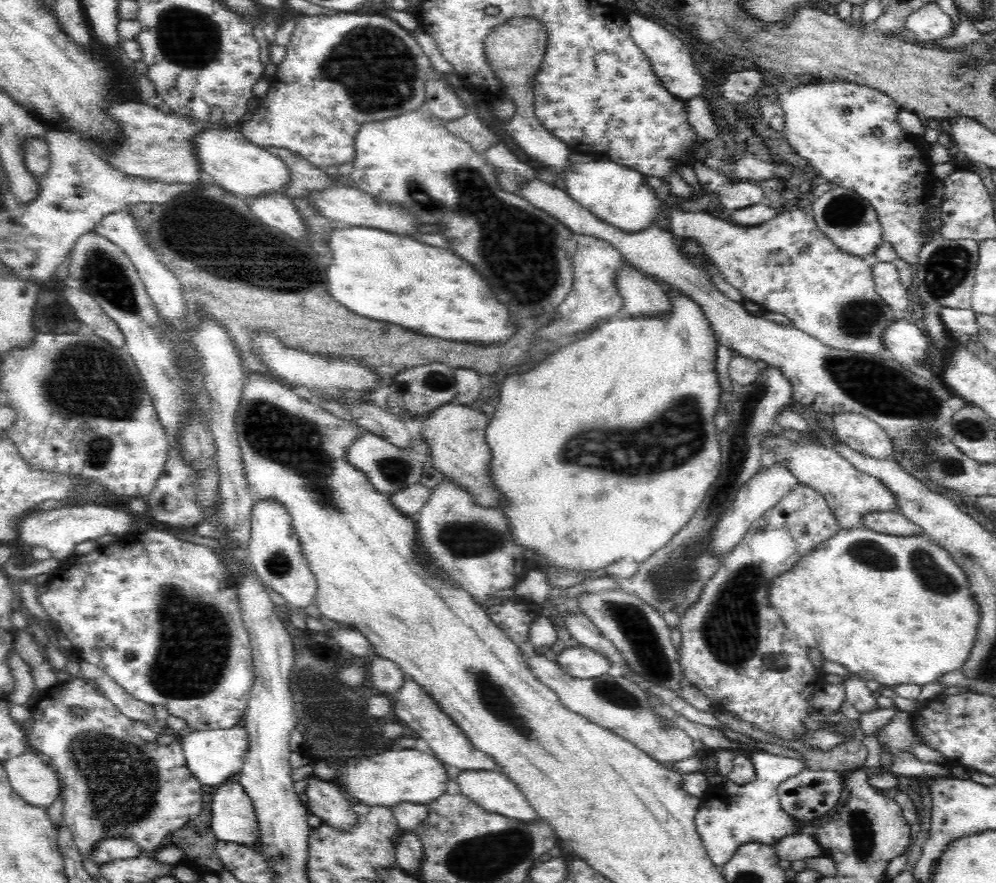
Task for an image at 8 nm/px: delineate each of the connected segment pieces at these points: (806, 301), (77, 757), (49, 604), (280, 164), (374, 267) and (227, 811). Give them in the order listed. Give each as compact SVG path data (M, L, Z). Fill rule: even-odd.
M665 202L665 220L674 236L692 236L698 240L718 268L720 274L737 288L744 300L759 304L770 312L780 312L791 324L807 335L818 339L828 347L855 354L877 355L883 351L885 328L901 316L875 291L873 266L878 262L875 255L854 256L842 252L833 240L818 228L811 212L792 210L779 212L772 220L752 227L732 226L732 223L714 217L704 211L683 210L678 205Z
M68 678L66 682L68 682L68 684L62 686L64 690L54 692L54 694L58 694L56 698L44 696L44 698L37 700L32 707L32 727L27 731L27 742L30 746L36 748L34 752L39 751L42 752L42 754L46 754L46 756L50 756L49 764L57 770L61 784L64 786L64 789L61 790L61 796L63 798L62 824L70 829L74 844L76 844L80 855L84 858L90 859L91 850L94 849L100 841L108 837L132 837L134 841L138 842L142 851L159 850L162 841L172 832L176 832L179 828L186 826L190 820L194 820L194 818L200 814L203 806L202 796L204 792L202 791L202 783L189 769L181 743L176 740L174 744L160 745L144 740L144 744L142 744L142 738L134 734L134 728L132 728L133 720L122 714L122 712L118 710L118 707L106 695L103 695L94 684L78 678ZM74 706L85 708L87 713L83 717L73 715L71 708L74 708Z
M150 529L146 532L130 530L128 534L116 538L114 544L100 546L88 554L73 553L61 561L57 569L50 574L48 591L37 594L37 600L47 614L64 631L71 640L77 658L102 669L134 698L151 705L162 704L169 714L180 716L194 730L216 730L232 728L244 721L242 717L248 704L251 688L256 675L253 669L250 634L246 631L240 613L240 597L232 585L227 565L210 543L199 539L174 536L174 533L164 529Z
M212 127L210 130L202 131L194 138L193 144L196 144L198 161L201 165L200 180L218 185L246 199L282 194L292 181L292 172L284 161L273 156L267 148L252 144L234 127Z
M348 226L348 228L340 228L340 230L334 230L330 234L328 239L328 244L330 244L329 250L333 255L333 259L327 268L327 291L330 292L330 296L334 297L334 300L337 300L340 304L347 306L350 310L357 312L359 315L365 316L368 319L381 320L383 322L399 324L400 327L410 329L411 331L416 331L419 335L424 336L434 336L438 339L446 340L462 340L462 342L484 342L484 344L476 345L491 345L494 343L501 343L502 341L508 340L516 332L516 325L514 324L514 317L509 314L509 309L505 307L504 304L496 302L494 294L490 292L490 286L488 282L478 274L474 272L474 268L458 258L450 250L442 247L434 247L425 243L422 243L412 237L406 237L398 235L396 230L391 230L390 232L382 231L381 228L364 228L359 226Z
M222 783L212 795L210 828L215 839L246 848L257 847L260 829L256 811L242 784Z

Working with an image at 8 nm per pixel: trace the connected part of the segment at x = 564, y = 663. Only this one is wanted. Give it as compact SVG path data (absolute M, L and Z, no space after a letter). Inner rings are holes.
M569 647L551 656L560 663L562 670L576 678L596 678L614 672L606 657L588 647Z

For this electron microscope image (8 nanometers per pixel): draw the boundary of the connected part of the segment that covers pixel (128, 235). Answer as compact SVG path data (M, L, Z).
M124 207L121 211L106 215L100 223L94 226L93 230L98 235L106 237L110 242L123 248L123 252L126 252L130 257L130 260L135 264L140 280L145 284L145 289L156 304L161 319L165 320L166 324L185 328L182 318L183 313L186 312L186 299L182 298L182 283L179 282L178 278L175 278L174 272L160 262L158 255L154 254L154 249L146 243L146 239L142 238L142 231L138 230L138 223L136 223L134 215L130 215L130 211Z

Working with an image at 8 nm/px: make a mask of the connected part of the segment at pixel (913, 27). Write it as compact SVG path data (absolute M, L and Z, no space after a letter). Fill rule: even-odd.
M935 2L925 4L917 12L904 18L904 25L915 34L918 41L938 40L957 32L950 16L942 13Z

